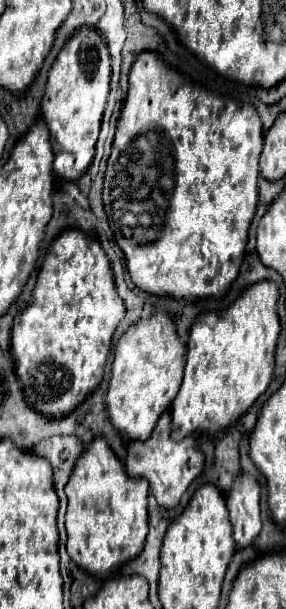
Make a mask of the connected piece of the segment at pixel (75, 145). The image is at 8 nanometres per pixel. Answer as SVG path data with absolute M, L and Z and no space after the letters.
M79 29L61 49L49 79L45 85L45 97L41 103L43 121L51 133L51 147L55 153L53 171L59 179L77 181L91 165L95 157L95 145L101 129L103 111L109 97L111 59L109 49L97 29Z

